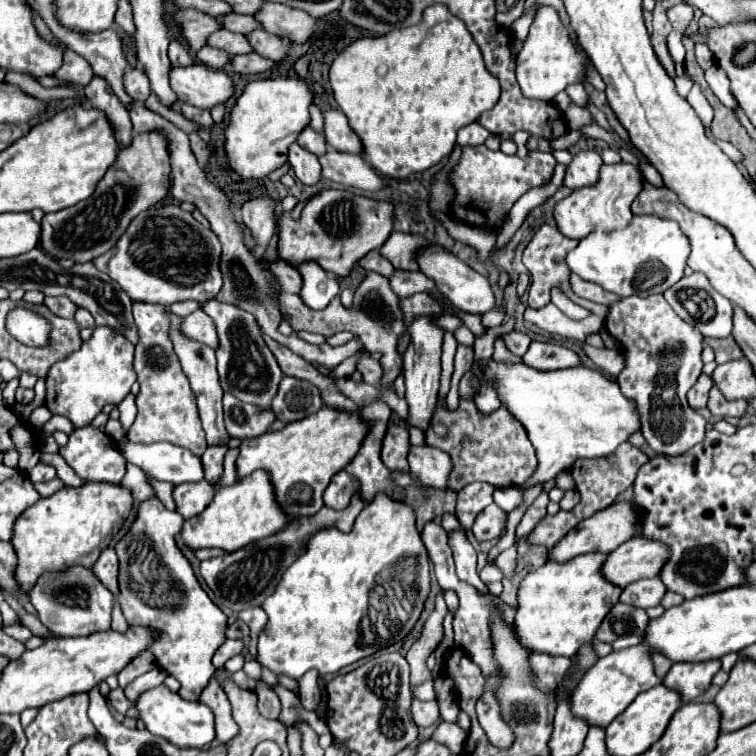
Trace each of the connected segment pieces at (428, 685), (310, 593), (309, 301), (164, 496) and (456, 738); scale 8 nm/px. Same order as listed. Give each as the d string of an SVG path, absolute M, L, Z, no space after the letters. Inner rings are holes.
M433 680L423 682L423 684L419 684L419 686L413 686L413 688L411 688L411 692L413 692L413 696L415 696L415 698L419 698L419 700L435 700Z
M387 496L375 500L361 510L353 530L343 534L337 528L317 532L301 558L287 568L273 596L265 600L263 610L269 616L267 626L259 634L257 662L277 676L299 680L305 672L319 672L320 697L325 700L325 676L355 664L379 650L361 636L361 616L369 604L369 588L377 572L393 564L393 560L415 558L418 561L417 596L427 596L430 588L430 564L421 534L415 528L413 508L397 504Z
M301 262L297 264L297 272L301 272L303 278L299 296L305 306L323 310L339 294L339 280L333 274L321 270L317 262Z
M147 475L147 477L149 480L151 480L150 483L153 486L158 498L164 504L165 508L169 508L169 510L175 510L175 501L172 497L174 486L168 482L156 481L149 475Z
M439 722L439 726L433 732L433 740L445 744L453 754L459 754L463 748L463 742L467 738L467 732L455 724L447 724L447 722Z

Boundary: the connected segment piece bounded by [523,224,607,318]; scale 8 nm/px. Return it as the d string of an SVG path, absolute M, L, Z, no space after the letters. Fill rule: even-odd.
M543 224L537 234L533 236L533 240L527 244L525 248L525 254L523 254L523 264L527 266L527 270L531 272L531 286L529 286L529 306L539 310L543 306L547 306L551 302L551 290L553 288L559 288L569 300L573 300L575 304L587 308L591 314L603 318L607 314L607 308L605 306L599 306L595 302L589 302L589 300L583 300L577 296L575 300L575 294L571 292L571 286L569 286L569 268L565 264L565 256L567 252L571 252L573 248L577 246L577 240L571 240L567 236L563 236L555 226L549 226L549 224Z

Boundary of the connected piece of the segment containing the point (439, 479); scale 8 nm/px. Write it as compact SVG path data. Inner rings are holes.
M411 446L409 466L411 474L423 486L429 486L433 490L447 490L449 472L453 470L447 452L437 450L433 446Z

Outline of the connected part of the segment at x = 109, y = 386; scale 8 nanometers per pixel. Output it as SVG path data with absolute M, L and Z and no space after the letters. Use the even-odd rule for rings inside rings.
M107 326L95 328L91 340L83 346L55 362L47 376L47 396L45 406L51 414L59 414L71 420L73 428L91 424L91 420L103 410L105 404L119 404L137 380L133 370L133 344L125 340L119 332Z

